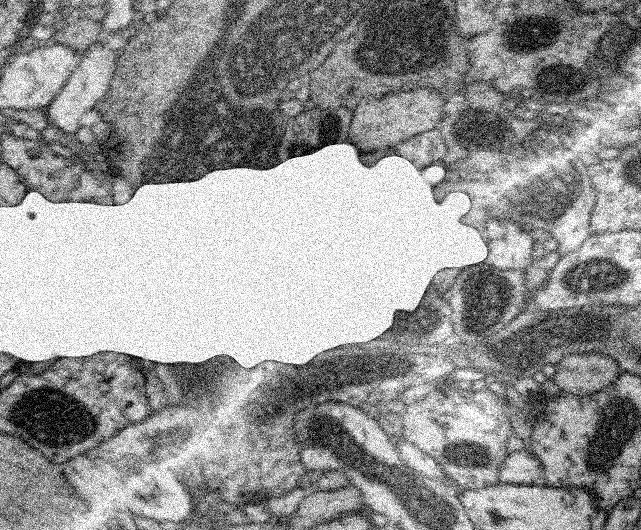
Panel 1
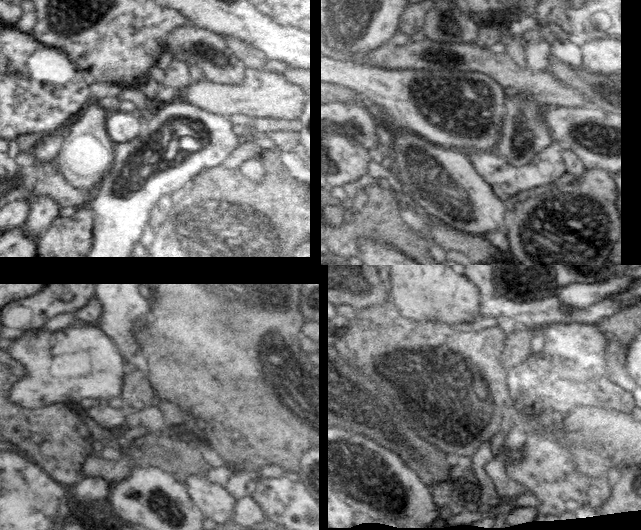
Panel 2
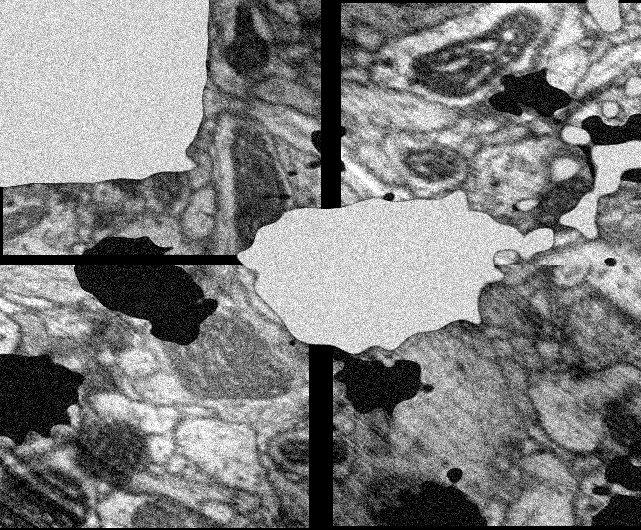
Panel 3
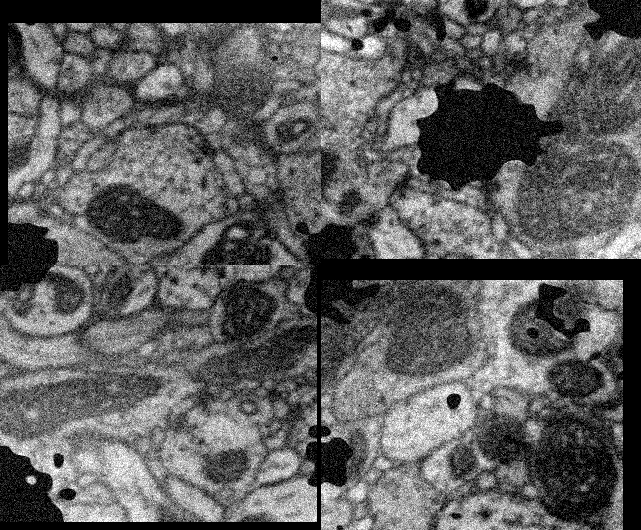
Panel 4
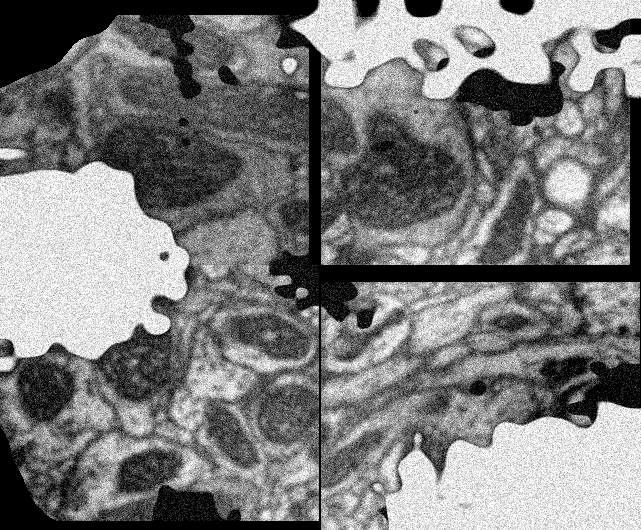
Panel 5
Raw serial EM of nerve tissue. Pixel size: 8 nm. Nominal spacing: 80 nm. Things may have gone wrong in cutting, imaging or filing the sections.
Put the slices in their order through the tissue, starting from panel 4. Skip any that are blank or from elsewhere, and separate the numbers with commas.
4, 1, 5, 2, 3

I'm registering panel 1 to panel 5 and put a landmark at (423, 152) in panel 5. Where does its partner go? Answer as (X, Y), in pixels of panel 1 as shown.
(169, 151)

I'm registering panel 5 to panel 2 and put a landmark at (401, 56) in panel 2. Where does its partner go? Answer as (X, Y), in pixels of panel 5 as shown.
(357, 449)

